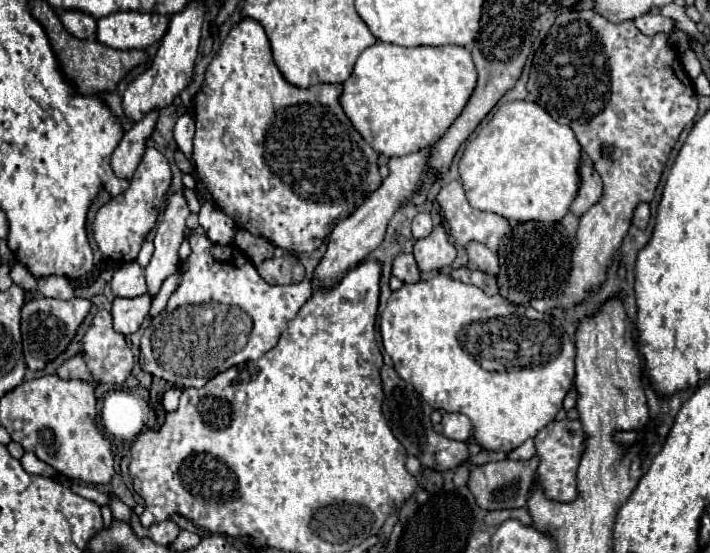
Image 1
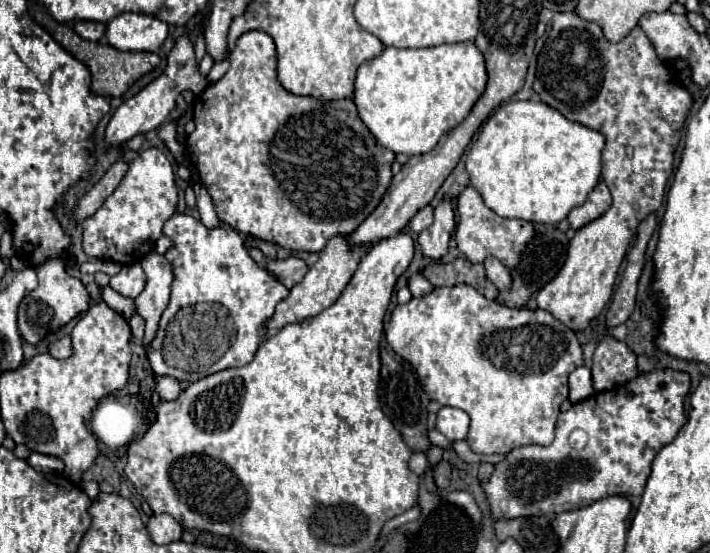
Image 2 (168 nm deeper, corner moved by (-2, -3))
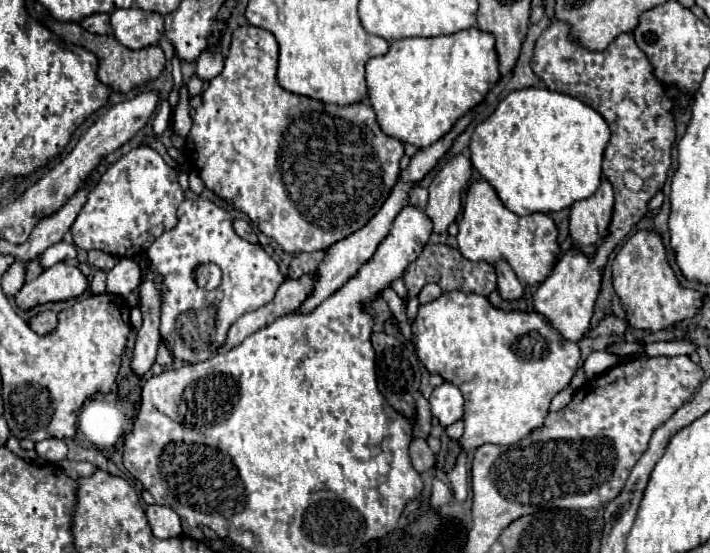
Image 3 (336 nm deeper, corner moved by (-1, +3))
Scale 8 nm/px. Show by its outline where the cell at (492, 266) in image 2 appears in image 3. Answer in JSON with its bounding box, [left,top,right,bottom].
[495,260,523,300]

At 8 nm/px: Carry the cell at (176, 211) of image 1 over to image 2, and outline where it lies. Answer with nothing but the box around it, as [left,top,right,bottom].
[134,254,172,348]

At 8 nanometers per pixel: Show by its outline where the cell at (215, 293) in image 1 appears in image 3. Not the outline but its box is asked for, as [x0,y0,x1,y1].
[147,196,285,364]

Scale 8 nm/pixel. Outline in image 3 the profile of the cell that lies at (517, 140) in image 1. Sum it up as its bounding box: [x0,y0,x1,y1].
[469,88,609,216]

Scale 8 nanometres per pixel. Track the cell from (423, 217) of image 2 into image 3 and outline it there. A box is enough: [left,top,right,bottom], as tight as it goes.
[411,186,429,208]

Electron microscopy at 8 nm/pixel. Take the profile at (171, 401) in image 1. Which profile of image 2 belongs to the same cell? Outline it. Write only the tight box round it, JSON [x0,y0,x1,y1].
[156,376,180,400]

